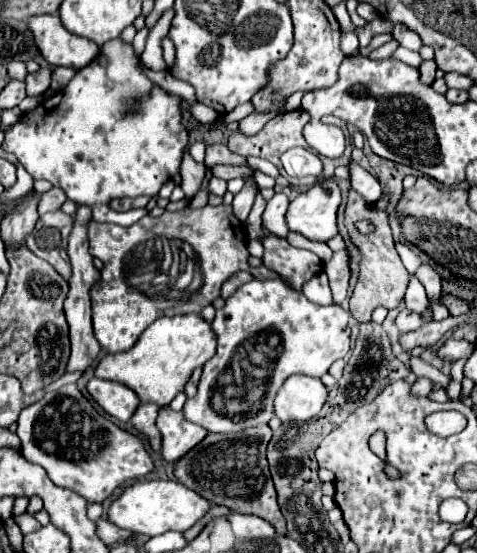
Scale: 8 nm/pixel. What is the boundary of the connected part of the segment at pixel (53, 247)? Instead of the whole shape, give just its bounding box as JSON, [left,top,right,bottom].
[25,210,73,280]

